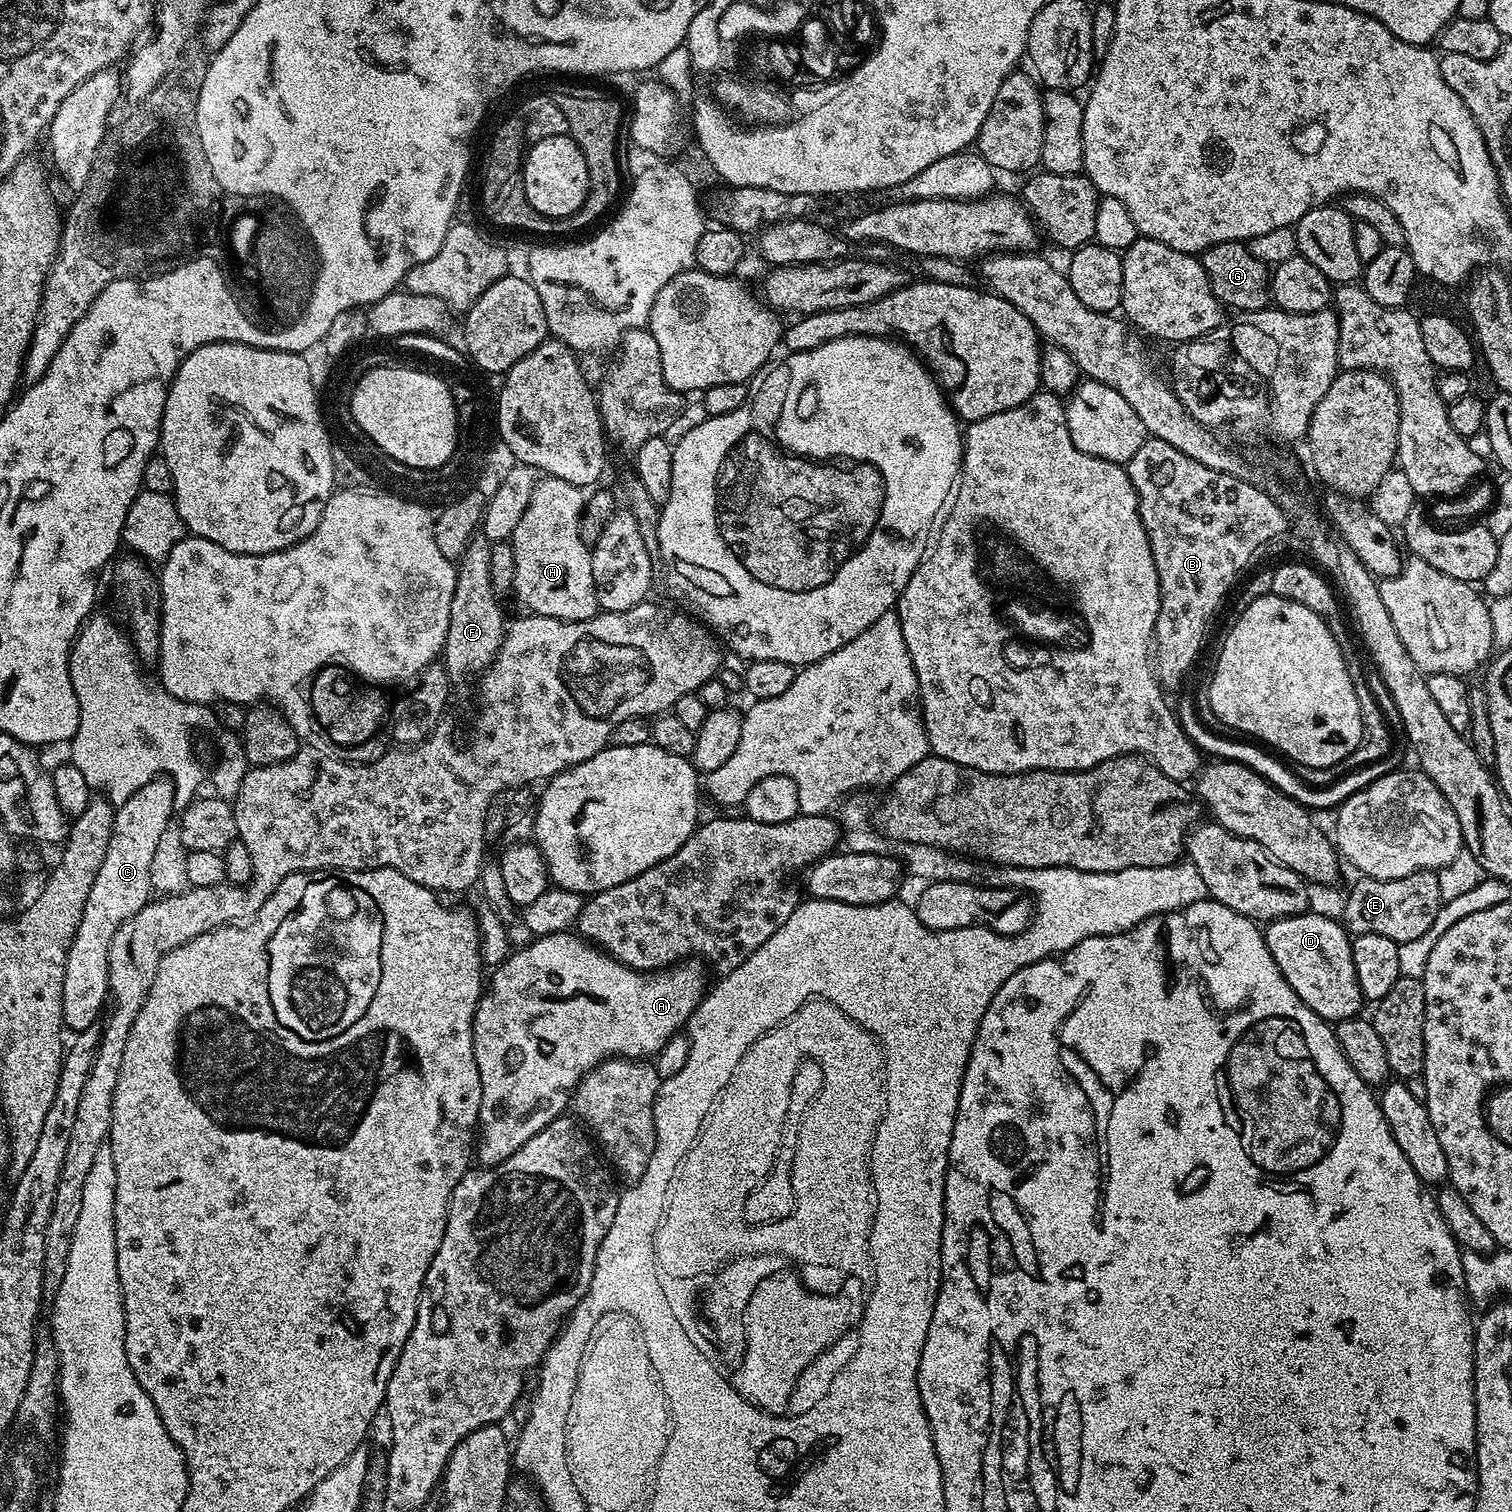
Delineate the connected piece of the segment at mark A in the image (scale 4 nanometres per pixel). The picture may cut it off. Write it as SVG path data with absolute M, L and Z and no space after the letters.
M575 931L555 932L549 936L537 936L524 947L517 947L502 964L495 965L492 976L492 985L487 985L486 991L481 995L478 1006L472 1014L472 1059L478 1066L480 1075L480 1119L478 1121L478 1143L474 1148L475 1159L483 1167L494 1168L497 1164L506 1162L521 1148L534 1134L538 1134L550 1122L559 1116L565 1115L573 1093L579 1082L588 1072L594 1070L599 1064L613 1057L623 1057L626 1060L647 1061L650 1056L656 1056L672 1040L676 1031L683 1029L694 1010L700 1005L706 995L704 988L704 972L706 968L700 962L681 962L670 968L661 968L654 972L636 972L627 968L623 962L616 960L607 952L589 944L583 936Z

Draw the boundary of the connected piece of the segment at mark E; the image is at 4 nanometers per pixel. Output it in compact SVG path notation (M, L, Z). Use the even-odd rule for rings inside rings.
M1415 872L1406 874L1406 878L1393 880L1375 880L1366 876L1357 881L1344 900L1342 915L1343 923L1352 936L1382 934L1400 945L1402 942L1410 942L1410 938L1426 934L1434 918L1438 918L1442 899L1436 872Z

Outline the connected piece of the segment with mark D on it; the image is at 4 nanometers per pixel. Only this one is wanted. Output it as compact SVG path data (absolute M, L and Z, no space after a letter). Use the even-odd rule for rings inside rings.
M1309 910L1296 916L1283 916L1263 929L1266 946L1274 962L1278 962L1278 970L1282 970L1286 982L1290 982L1294 994L1329 1022L1361 1015L1360 1007L1366 1004L1358 986L1358 974L1354 974L1352 941L1345 925L1336 920Z

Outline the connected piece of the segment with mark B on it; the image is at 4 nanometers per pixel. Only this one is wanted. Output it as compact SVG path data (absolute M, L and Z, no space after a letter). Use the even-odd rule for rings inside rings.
M1147 439L1144 441L1142 450L1134 454L1127 464L1128 477L1138 494L1138 506L1140 507L1140 517L1142 526L1148 535L1150 550L1154 558L1154 566L1158 570L1158 582L1160 583L1160 609L1156 619L1156 630L1154 633L1154 667L1156 679L1160 681L1165 689L1171 690L1180 684L1180 679L1192 668L1192 663L1196 660L1196 655L1200 652L1200 647L1204 644L1204 639L1208 636L1208 623L1212 620L1212 615L1220 608L1220 603L1224 600L1224 595L1232 588L1232 583L1236 580L1236 575L1247 566L1252 560L1252 555L1259 550L1263 544L1268 544L1271 540L1276 540L1284 531L1289 531L1290 521L1280 507L1274 503L1269 496L1250 482L1242 482L1238 478L1230 478L1230 474L1218 474L1218 470L1210 470L1210 466L1202 466L1202 462L1194 462L1194 458L1186 458L1182 450L1174 450L1170 442Z

